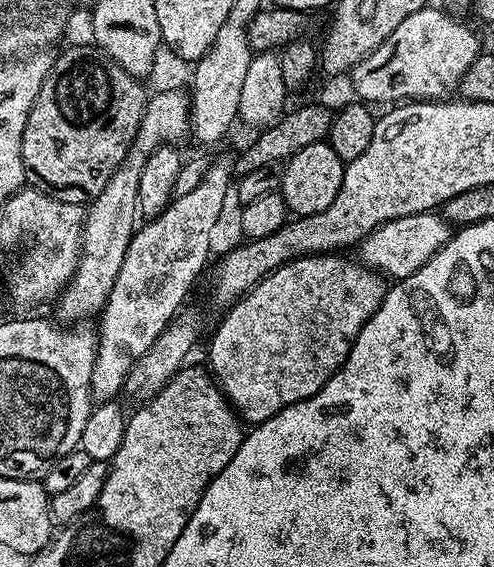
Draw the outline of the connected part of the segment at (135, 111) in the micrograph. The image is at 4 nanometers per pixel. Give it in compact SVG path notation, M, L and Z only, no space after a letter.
M96 44L73 45L54 56L53 66L39 87L39 95L27 115L21 136L21 158L25 180L32 188L51 195L63 203L85 207L107 187L107 183L133 145L139 123L145 114L147 92L140 80L131 76L115 59L108 57Z

